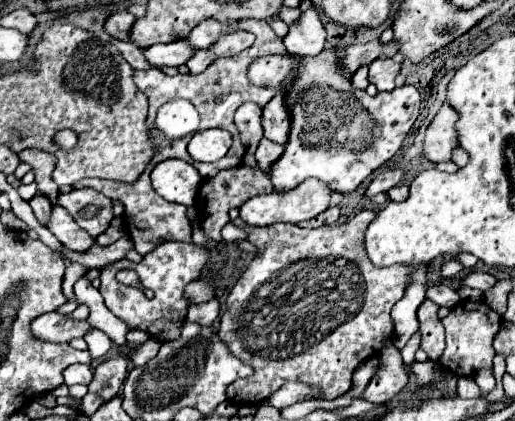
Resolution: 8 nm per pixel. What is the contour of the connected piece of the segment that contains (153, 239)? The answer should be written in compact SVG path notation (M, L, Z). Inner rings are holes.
M92 179L92 181L88 181L88 185L94 185L96 189L100 189L108 197L118 197L118 199L124 201L124 205L126 205L124 219L126 219L126 223L130 227L130 237L132 237L138 253L146 255L162 239L184 241L184 243L192 241L190 239L192 225L190 225L190 219L186 215L186 211L188 211L186 205L170 203L164 197L156 195L154 191L136 191L136 181L134 183L122 183L122 181L98 181L98 179Z

